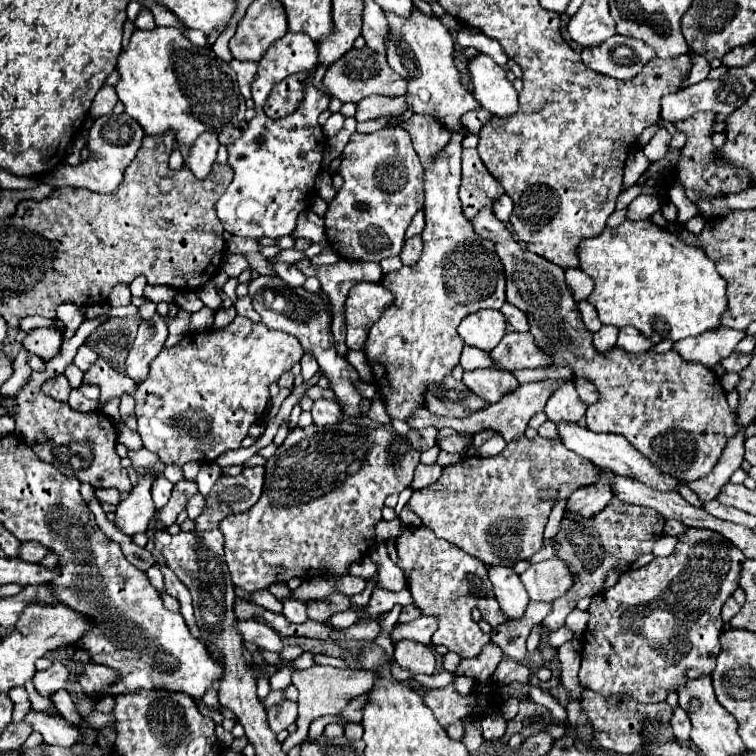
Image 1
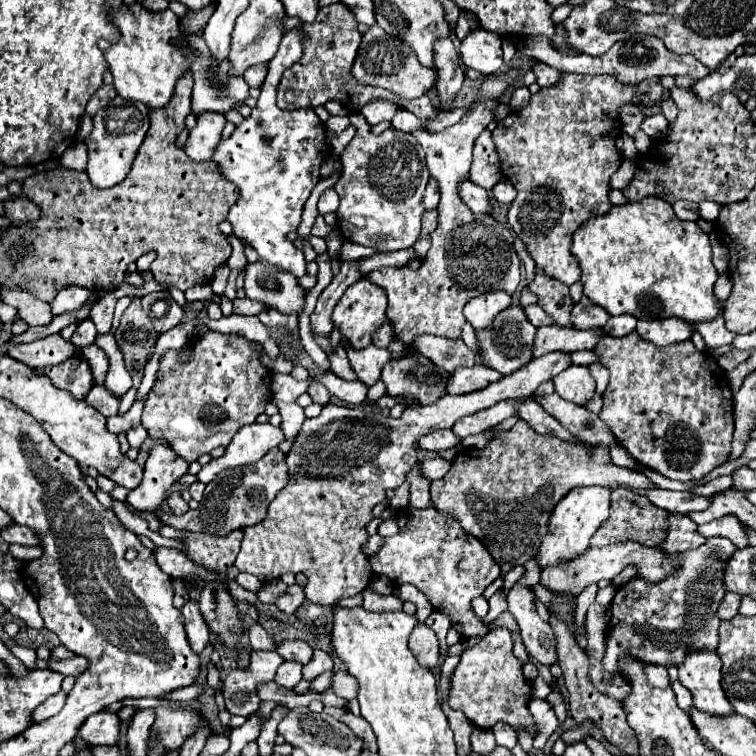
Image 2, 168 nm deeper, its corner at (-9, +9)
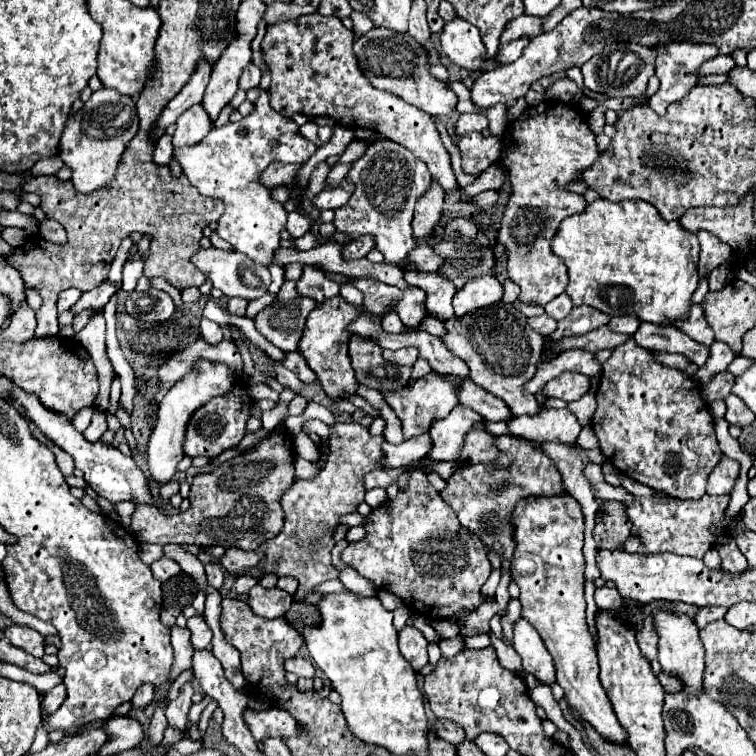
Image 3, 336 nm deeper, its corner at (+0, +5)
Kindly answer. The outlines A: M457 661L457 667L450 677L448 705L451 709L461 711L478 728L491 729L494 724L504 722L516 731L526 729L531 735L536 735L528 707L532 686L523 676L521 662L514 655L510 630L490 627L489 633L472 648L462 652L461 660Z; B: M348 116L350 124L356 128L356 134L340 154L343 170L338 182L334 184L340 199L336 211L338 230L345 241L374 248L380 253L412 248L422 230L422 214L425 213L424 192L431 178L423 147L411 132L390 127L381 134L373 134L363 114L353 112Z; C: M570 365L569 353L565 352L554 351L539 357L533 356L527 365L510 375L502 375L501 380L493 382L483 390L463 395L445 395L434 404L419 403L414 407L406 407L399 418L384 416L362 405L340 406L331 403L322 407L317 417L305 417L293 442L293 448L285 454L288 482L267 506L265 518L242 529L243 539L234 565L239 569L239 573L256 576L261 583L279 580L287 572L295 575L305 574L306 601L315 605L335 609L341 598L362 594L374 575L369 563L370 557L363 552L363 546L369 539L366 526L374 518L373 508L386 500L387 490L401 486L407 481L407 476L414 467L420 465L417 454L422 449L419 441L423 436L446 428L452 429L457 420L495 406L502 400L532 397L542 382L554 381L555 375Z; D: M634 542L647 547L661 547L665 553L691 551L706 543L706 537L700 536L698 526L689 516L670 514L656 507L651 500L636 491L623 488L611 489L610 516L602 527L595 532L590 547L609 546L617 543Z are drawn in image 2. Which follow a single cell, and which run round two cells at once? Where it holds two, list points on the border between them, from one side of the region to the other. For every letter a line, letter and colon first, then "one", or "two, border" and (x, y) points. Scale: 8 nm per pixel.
A: one
B: one
C: one
D: two, border (670, 514), (667, 517), (667, 531), (659, 542), (660, 545)

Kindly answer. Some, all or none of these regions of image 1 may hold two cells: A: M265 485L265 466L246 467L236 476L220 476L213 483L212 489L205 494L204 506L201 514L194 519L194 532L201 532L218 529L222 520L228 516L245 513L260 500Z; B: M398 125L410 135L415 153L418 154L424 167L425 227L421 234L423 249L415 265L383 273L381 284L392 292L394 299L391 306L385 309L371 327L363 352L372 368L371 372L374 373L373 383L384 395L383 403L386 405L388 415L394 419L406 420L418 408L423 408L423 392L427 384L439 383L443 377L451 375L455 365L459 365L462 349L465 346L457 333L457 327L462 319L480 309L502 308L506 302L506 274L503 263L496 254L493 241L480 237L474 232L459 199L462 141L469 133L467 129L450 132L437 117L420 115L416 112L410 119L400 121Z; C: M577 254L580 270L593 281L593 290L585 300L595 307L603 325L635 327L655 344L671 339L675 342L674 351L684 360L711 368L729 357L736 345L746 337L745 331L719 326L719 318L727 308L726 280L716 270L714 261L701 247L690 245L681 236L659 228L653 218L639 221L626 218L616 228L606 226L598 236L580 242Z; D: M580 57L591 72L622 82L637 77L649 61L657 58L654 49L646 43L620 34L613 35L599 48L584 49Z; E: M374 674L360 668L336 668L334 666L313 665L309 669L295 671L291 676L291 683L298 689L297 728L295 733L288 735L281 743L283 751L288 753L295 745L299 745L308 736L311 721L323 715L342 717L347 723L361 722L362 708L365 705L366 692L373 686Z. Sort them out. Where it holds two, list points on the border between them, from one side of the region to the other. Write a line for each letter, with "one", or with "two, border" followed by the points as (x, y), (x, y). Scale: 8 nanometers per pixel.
A: one
B: two, border (451, 132), (446, 143), (424, 167)
C: two, border (719, 326), (694, 336), (685, 336), (675, 342)
D: one
E: two, border (364, 694), (356, 696), (337, 713)

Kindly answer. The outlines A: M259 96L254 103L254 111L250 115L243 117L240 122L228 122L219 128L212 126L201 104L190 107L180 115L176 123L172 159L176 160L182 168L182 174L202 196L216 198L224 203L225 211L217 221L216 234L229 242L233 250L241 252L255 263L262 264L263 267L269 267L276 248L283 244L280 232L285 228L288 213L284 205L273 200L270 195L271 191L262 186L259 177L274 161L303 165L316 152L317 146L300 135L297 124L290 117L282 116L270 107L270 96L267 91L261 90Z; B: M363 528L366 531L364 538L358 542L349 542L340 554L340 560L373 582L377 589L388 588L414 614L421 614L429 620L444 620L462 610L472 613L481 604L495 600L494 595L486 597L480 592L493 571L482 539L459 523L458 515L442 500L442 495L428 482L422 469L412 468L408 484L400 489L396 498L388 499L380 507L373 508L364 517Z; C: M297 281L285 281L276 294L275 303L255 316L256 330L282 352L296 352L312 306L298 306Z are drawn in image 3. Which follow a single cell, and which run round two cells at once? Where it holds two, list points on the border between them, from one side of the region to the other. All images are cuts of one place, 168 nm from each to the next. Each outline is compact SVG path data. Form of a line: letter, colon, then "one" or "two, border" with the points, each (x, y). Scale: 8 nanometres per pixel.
A: two, border (213, 127), (196, 143), (174, 148)
B: one
C: one

